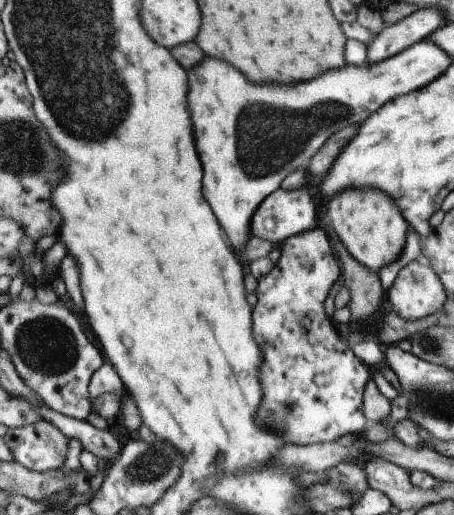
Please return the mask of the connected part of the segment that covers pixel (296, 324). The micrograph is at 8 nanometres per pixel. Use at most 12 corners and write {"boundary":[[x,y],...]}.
{"boundary":[[325,232],[287,237],[259,280],[261,425],[285,443],[369,425],[371,370],[323,312]]}

